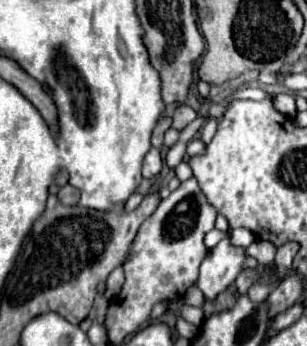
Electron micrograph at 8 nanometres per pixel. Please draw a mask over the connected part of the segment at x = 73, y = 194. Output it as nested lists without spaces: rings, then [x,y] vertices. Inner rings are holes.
[[[65,185],[59,189],[59,199],[65,205],[77,205],[79,203],[79,191],[73,185]]]

